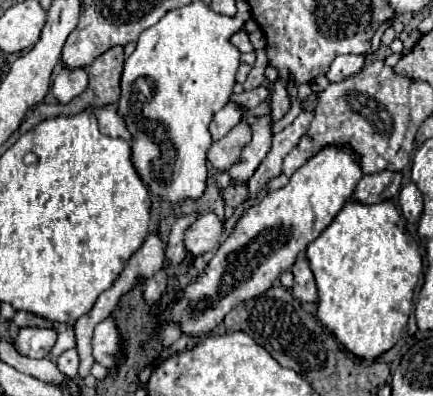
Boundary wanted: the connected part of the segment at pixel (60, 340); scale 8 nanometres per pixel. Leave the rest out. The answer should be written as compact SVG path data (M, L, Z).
M67 325L67 329L61 329L61 331L59 331L59 337L57 337L57 341L55 341L55 345L53 345L53 349L51 349L49 357L51 357L51 359L57 359L63 351L71 349L73 345L75 345L73 327L71 327L71 325Z

